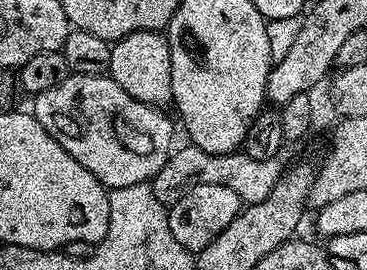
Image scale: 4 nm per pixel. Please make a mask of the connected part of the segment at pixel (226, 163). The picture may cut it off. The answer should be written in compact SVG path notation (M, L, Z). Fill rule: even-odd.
M190 143L184 144L184 149L176 148L171 156L167 158L165 167L157 171L149 184L157 195L162 205L168 207L177 203L181 195L185 195L188 189L213 183L217 187L229 187L229 191L237 191L240 202L247 205L261 203L273 191L273 187L279 182L285 172L285 165L279 157L269 159L253 159L245 152L236 151L233 153L210 153L201 151L201 147Z

